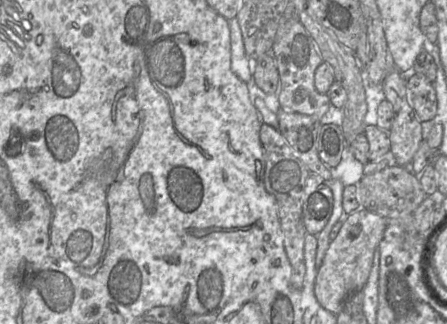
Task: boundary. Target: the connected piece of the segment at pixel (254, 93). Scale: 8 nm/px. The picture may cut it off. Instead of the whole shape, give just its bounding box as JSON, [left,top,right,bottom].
[227,18,263,98]

